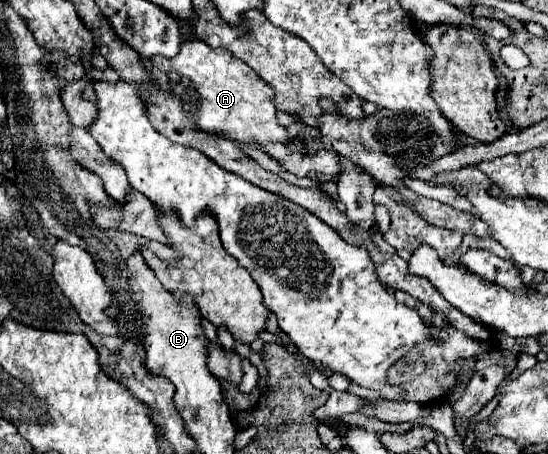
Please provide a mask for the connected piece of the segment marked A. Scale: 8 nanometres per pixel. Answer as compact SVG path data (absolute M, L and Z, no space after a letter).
M186 41L178 57L166 61L166 57L152 57L152 65L158 65L162 71L176 71L182 77L188 77L198 89L198 113L196 125L202 131L212 135L224 135L254 149L262 149L270 143L292 143L294 137L288 135L288 129L276 119L274 89L262 81L246 63L240 63L224 49L212 49L204 41Z

